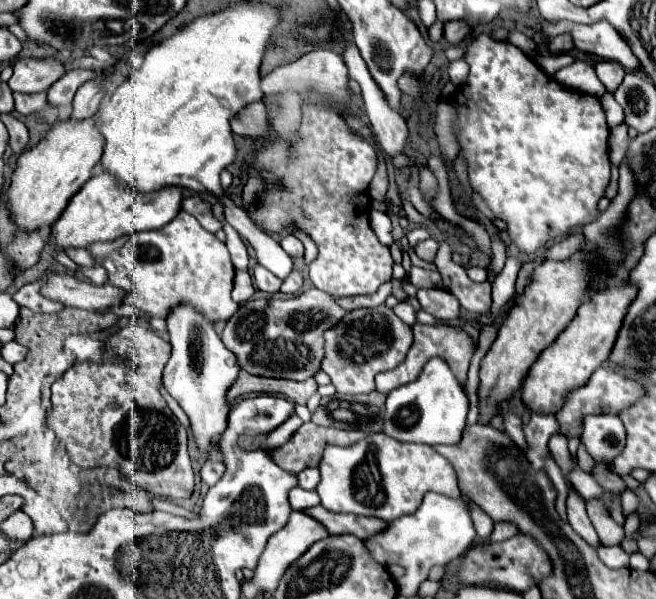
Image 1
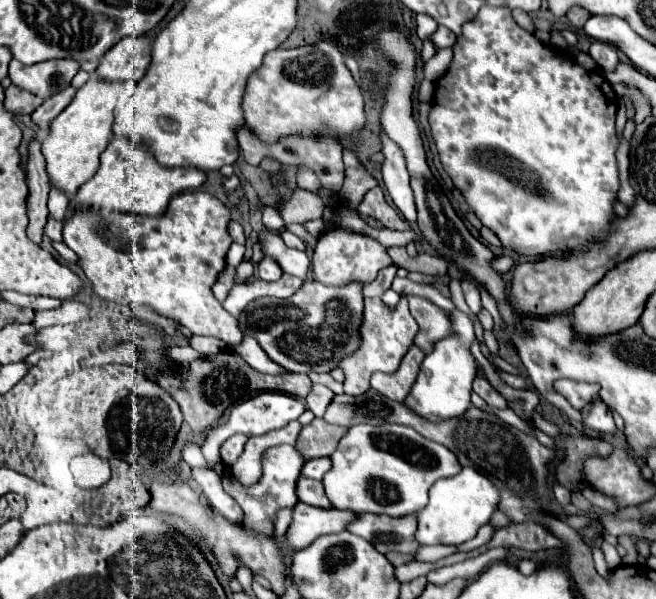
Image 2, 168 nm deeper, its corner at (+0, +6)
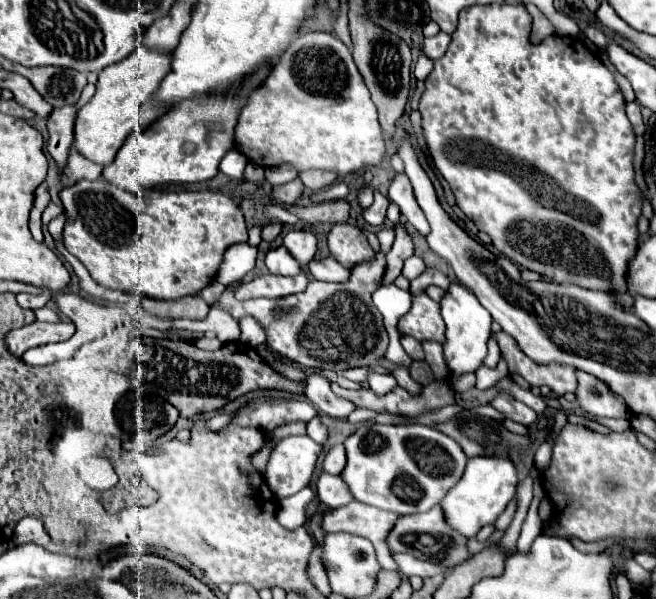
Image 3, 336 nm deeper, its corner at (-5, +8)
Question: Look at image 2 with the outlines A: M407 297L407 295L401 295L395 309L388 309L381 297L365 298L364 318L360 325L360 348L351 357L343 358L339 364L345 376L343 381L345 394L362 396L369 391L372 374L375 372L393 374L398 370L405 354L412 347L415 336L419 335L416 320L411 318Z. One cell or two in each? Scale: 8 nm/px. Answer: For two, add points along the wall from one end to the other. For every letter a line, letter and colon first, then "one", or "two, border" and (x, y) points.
A: one

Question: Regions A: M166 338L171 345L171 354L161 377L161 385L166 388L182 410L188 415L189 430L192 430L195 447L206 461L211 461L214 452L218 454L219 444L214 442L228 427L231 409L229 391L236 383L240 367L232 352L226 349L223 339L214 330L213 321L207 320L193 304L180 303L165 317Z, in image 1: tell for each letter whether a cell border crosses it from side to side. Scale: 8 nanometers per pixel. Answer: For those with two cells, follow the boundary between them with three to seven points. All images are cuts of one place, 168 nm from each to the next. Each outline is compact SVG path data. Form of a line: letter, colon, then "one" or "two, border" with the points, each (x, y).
A: one

